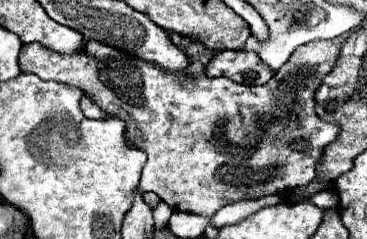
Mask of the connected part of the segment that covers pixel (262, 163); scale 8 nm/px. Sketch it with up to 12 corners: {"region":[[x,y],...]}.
{"region":[[349,32],[243,86],[95,40],[25,44],[149,156],[143,192],[211,218],[309,186],[341,130],[313,94]]}

